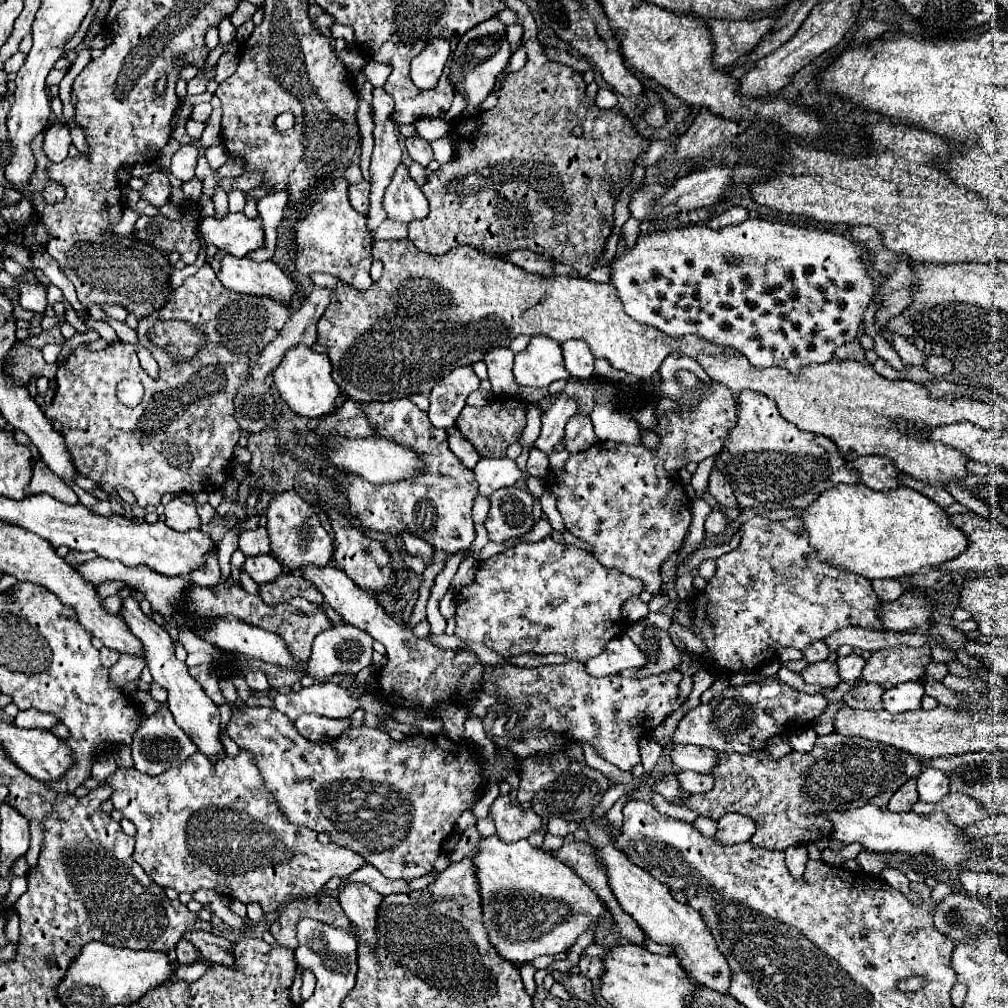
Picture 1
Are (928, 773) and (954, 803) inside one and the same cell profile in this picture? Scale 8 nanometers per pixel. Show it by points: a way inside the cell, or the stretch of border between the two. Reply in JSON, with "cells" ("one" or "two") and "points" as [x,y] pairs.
{"cells":"two","points":[[919,801],[926,803],[937,803],[940,802],[943,798],[945,798],[945,796],[948,796],[952,791]]}

